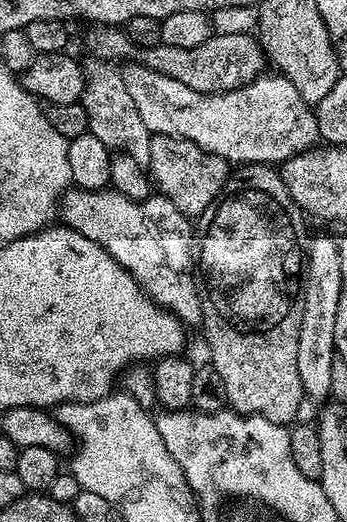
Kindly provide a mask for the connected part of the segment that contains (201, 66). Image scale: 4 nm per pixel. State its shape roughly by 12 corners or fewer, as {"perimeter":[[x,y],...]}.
{"perimeter":[[250,35],[195,49],[161,42],[135,59],[187,89],[220,95],[266,70]]}

